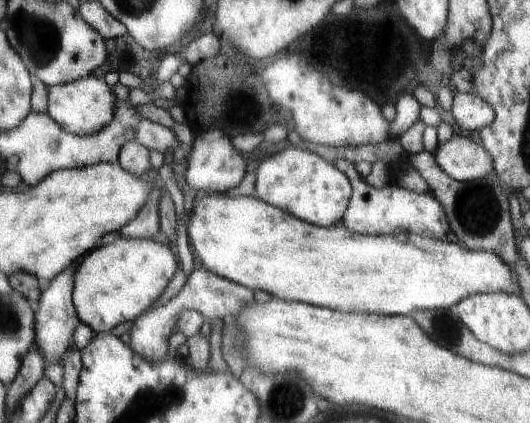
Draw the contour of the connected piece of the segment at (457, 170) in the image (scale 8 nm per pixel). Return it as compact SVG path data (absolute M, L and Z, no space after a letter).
M453 134L448 142L438 144L431 153L436 164L445 174L457 181L468 182L485 179L495 170L491 154L484 148L483 144L476 144L470 137Z

